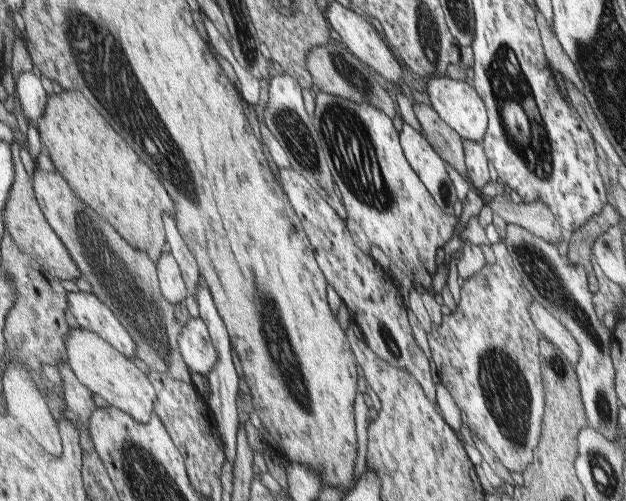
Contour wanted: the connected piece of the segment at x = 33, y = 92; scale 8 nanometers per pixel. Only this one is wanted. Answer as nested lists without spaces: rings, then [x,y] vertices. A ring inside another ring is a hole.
[[[25,72],[18,75],[16,91],[25,115],[25,119],[32,120],[37,126],[38,120],[45,114],[48,96],[39,75]]]

